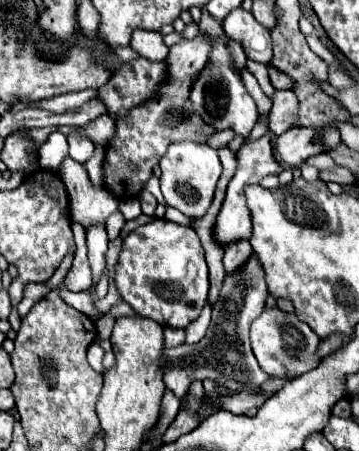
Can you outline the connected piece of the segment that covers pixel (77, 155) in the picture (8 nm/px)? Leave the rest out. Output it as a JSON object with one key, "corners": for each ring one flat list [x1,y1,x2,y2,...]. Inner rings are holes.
{"corners":[[70,135,68,143,70,143,70,157,80,163,86,163,94,155,96,149,94,143,82,135]]}

